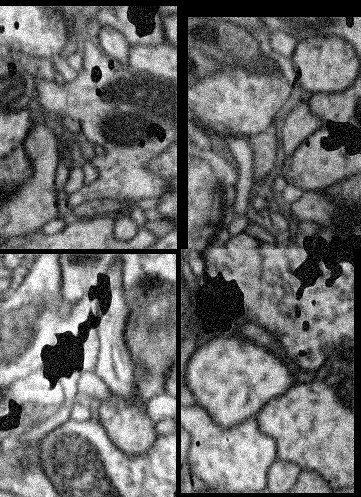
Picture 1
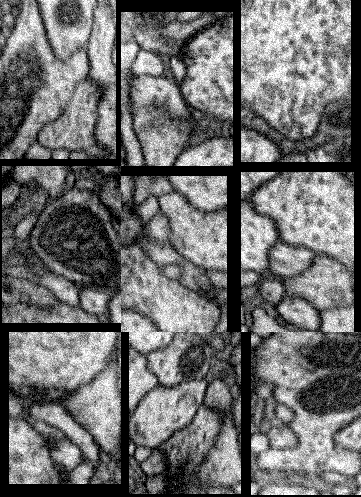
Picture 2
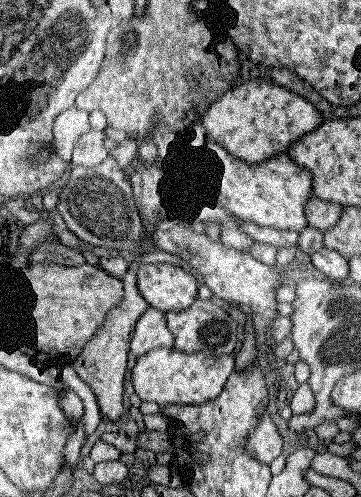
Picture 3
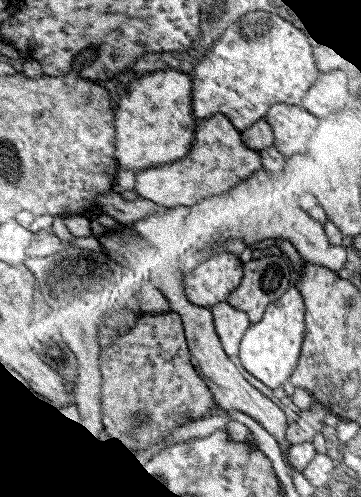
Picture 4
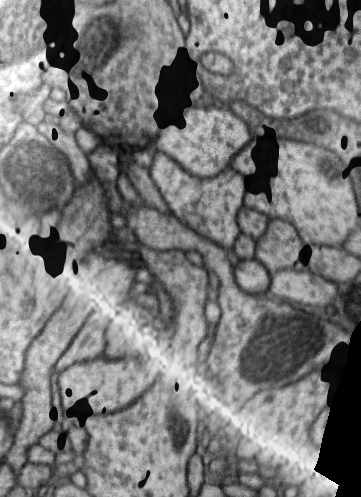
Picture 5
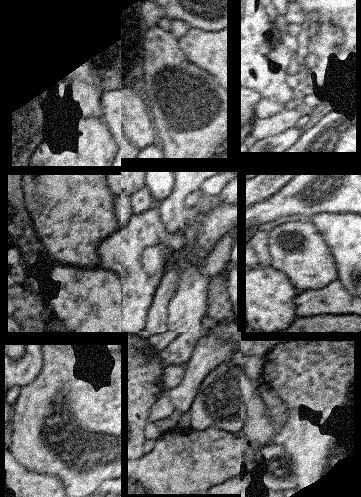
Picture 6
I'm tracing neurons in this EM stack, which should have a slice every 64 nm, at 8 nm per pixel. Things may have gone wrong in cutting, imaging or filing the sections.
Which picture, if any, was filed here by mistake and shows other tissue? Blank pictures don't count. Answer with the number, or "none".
none

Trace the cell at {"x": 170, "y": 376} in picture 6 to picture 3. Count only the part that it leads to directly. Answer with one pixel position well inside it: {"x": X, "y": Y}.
{"x": 127, "y": 153}

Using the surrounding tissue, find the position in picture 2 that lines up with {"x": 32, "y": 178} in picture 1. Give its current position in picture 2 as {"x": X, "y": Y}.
{"x": 213, "y": 436}

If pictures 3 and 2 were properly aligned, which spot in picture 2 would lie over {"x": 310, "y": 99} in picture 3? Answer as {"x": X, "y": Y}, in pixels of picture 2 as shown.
{"x": 266, "y": 136}

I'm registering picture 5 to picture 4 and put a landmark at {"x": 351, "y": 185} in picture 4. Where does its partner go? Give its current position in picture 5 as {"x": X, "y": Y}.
{"x": 252, "y": 333}

